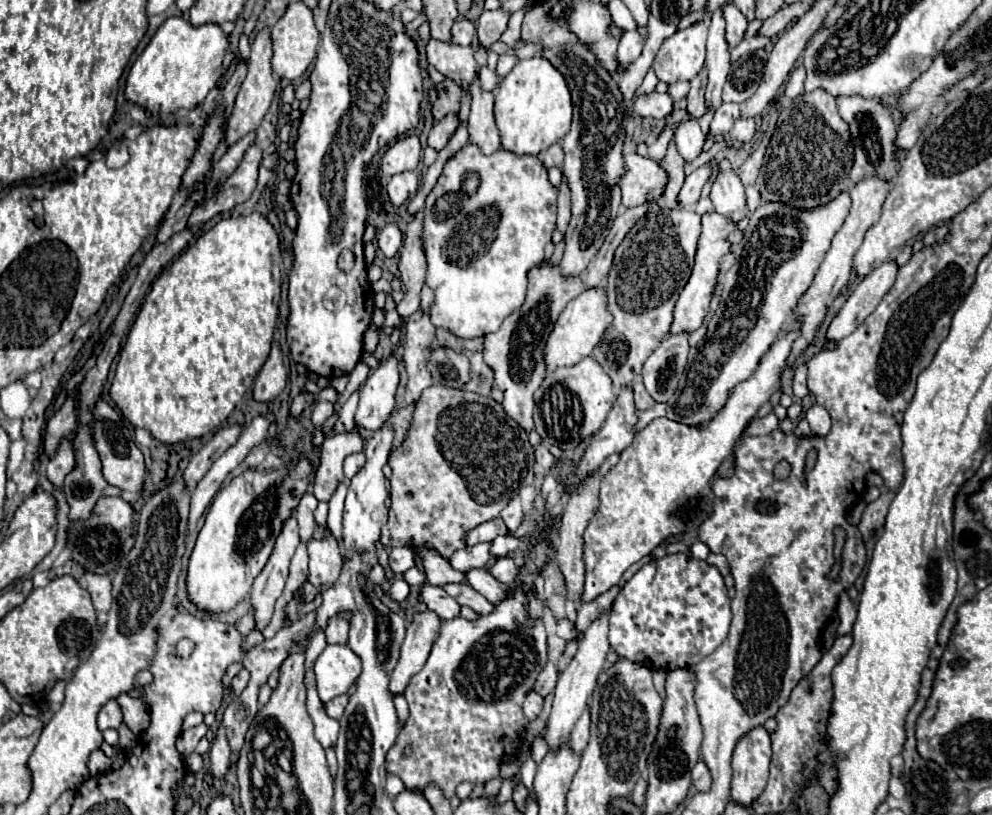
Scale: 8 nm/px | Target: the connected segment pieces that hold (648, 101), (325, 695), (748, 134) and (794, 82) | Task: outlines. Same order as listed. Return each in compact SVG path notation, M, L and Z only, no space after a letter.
M641 94L635 98L635 112L641 116L651 116L655 120L665 120L673 112L673 98L669 94Z
M327 646L323 650L323 654L315 662L315 678L317 678L319 698L323 702L329 702L335 696L347 694L349 688L357 682L357 678L361 674L361 668L363 668L361 666L361 658L349 646Z
M747 118L747 120L737 120L735 126L731 128L731 136L741 140L741 142L749 142L755 134L755 120L753 118Z
M797 66L789 76L789 82L785 88L785 98L793 100L793 98L801 96L803 94L803 80L805 80L805 70L803 70L803 66Z

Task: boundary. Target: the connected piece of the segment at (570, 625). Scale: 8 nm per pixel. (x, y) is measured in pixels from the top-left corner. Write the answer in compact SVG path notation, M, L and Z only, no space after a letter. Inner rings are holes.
M563 618L563 620L557 620L557 636L563 638L565 642L573 642L573 640L579 640L579 630L575 626L575 622L571 622L569 618Z

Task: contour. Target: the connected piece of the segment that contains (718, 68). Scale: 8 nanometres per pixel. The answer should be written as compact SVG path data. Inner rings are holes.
M729 2L721 4L713 16L711 16L711 26L709 26L709 38L707 38L707 70L709 70L709 84L707 84L707 104L713 108L709 114L705 114L699 124L701 130L709 130L709 122L713 118L713 112L721 106L721 88L723 82L729 74L731 68L731 54L729 54L729 44L725 40L725 16L723 10L727 8Z

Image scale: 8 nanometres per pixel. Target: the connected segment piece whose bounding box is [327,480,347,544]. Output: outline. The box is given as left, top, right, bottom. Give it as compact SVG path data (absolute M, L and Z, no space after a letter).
M341 480L337 484L335 494L329 500L329 518L327 518L327 526L331 528L333 536L339 540L339 544L343 542L341 538L341 520L343 520L343 502L347 496L347 480Z

